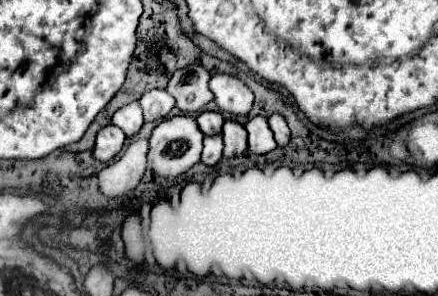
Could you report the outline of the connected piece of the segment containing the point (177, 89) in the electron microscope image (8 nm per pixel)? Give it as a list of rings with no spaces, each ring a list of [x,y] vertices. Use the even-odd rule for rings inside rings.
[[[197,63],[177,69],[167,85],[167,93],[175,97],[177,109],[201,111],[209,101],[213,101],[213,93],[207,85],[209,77],[211,73]]]

